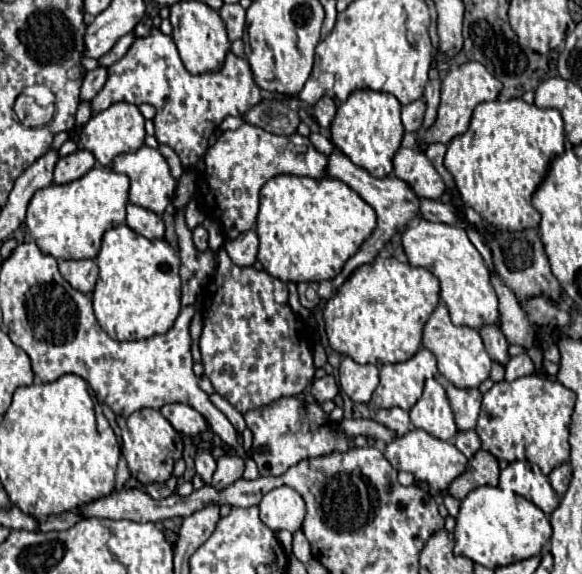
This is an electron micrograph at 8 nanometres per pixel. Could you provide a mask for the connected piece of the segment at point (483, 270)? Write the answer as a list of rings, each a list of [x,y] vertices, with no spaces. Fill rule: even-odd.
[[[420,219],[418,225],[406,227],[406,231],[402,233],[402,247],[404,247],[404,253],[406,253],[410,265],[424,267],[424,269],[432,271],[438,277],[438,281],[440,281],[440,297],[448,305],[454,325],[466,325],[466,327],[480,329],[486,323],[498,323],[498,299],[496,299],[496,293],[494,293],[494,289],[490,285],[490,271],[484,265],[484,259],[478,253],[478,249],[470,243],[464,229]]]

